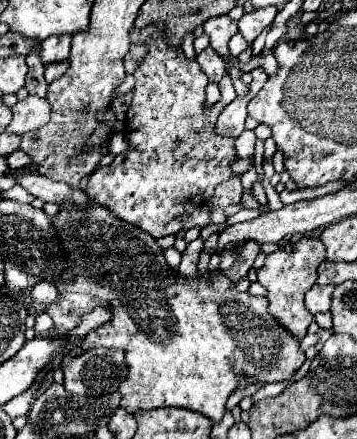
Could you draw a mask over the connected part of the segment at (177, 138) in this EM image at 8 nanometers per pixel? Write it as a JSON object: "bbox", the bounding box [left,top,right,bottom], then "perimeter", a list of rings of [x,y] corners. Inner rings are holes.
{"bbox":[85,21,277,239],"perimeter":[[[161,21],[153,23],[159,29],[157,37],[149,37],[145,41],[147,53],[139,59],[137,69],[133,71],[135,77],[135,93],[131,107],[127,111],[125,119],[125,137],[131,147],[127,153],[121,153],[115,157],[115,161],[103,169],[97,169],[85,187],[85,193],[97,201],[103,207],[109,207],[119,219],[141,227],[145,233],[151,233],[155,239],[165,237],[165,235],[177,235],[181,229],[181,213],[191,213],[199,205],[203,205],[215,191],[215,187],[231,177],[237,177],[231,171],[231,161],[237,157],[235,155],[235,139],[231,137],[221,137],[215,133],[215,121],[223,107],[227,107],[237,95],[235,87],[229,76],[229,61],[236,63],[242,72],[251,72],[255,67],[261,67],[267,75],[275,73],[277,69],[277,59],[273,55],[273,49],[269,49],[263,55],[255,55],[248,63],[243,64],[235,57],[223,57],[226,63],[225,75],[221,79],[221,101],[215,103],[211,109],[203,109],[205,101],[205,87],[207,87],[207,75],[199,69],[199,63],[195,59],[187,59],[179,47],[167,45],[165,37],[165,25]]]}

